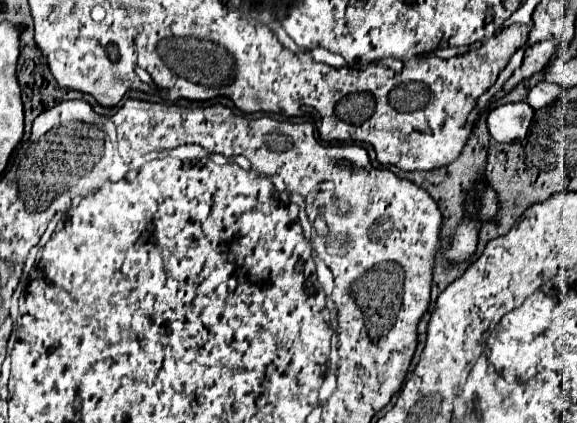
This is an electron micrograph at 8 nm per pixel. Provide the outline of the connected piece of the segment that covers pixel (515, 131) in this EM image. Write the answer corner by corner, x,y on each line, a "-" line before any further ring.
516,102
516,104
504,104
494,108
488,118
486,126
490,136
496,142
518,142
528,134
530,122
532,122
534,110
526,106
526,102

